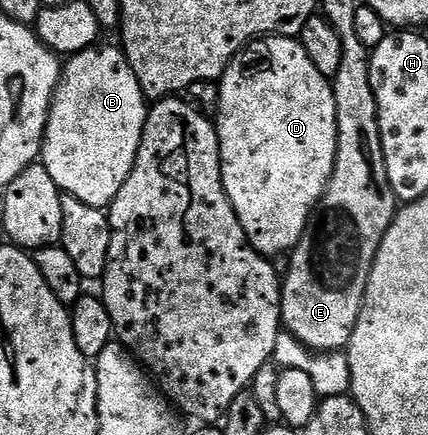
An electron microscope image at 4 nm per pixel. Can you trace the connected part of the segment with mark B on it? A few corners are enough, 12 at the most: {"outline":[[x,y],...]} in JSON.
{"outline":[[123,51],[63,61],[40,160],[107,209],[150,104]]}

